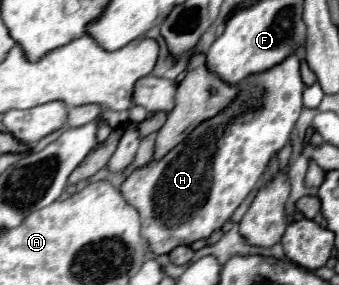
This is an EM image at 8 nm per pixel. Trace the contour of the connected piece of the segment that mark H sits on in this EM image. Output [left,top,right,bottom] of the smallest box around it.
[120,54,304,254]

